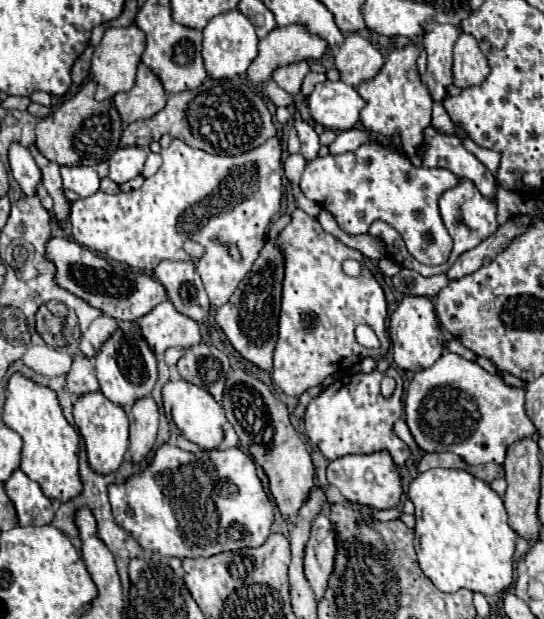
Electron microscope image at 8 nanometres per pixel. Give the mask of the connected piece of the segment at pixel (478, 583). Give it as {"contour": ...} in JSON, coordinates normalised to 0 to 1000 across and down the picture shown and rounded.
{"contour":[[[794,758],[772,764],[750,790],[765,826],[768,910],[779,929],[816,958],[842,952],[912,961],[938,948],[945,926],[945,877],[952,864],[934,848],[923,806],[893,777],[842,758]]]}

